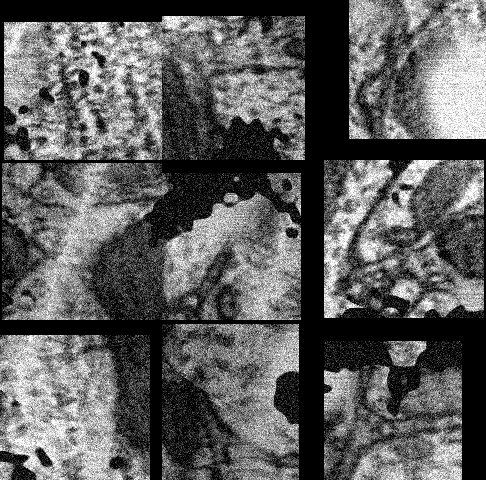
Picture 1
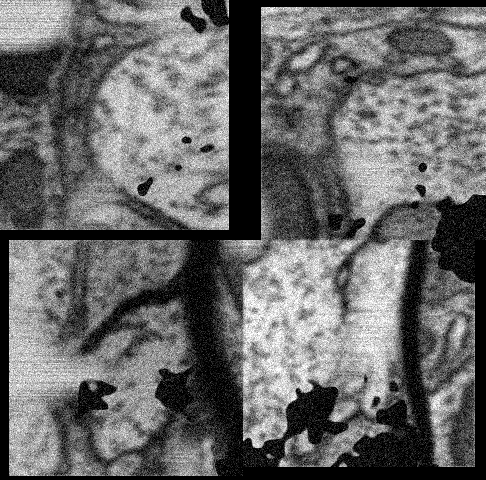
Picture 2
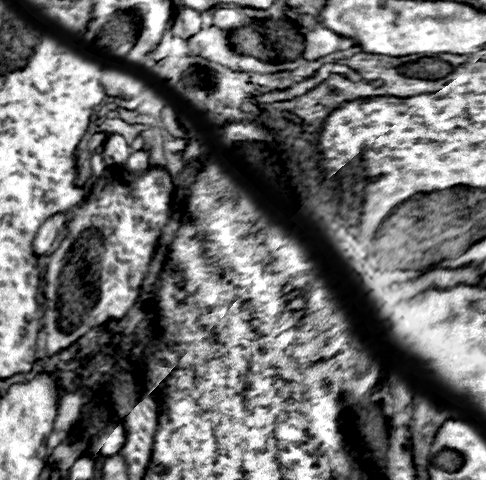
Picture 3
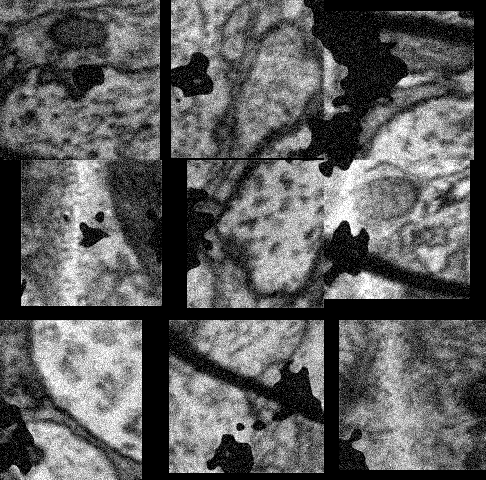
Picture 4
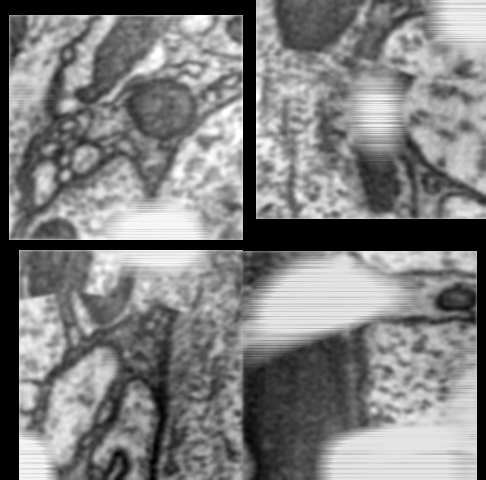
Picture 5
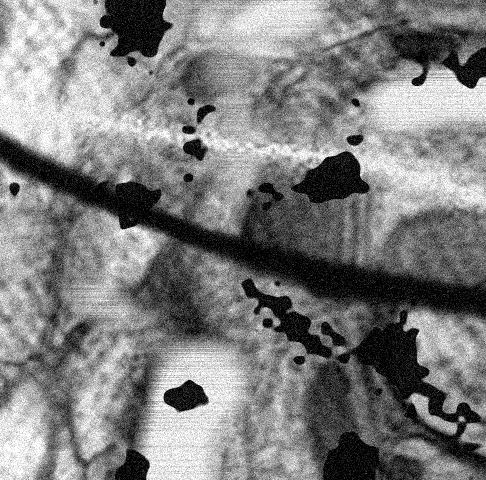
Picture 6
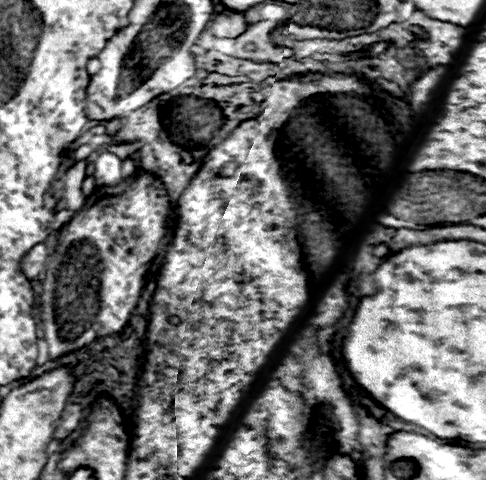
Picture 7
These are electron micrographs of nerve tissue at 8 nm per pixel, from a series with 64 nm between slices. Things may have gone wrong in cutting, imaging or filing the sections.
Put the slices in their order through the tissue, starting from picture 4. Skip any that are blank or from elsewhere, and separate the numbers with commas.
4, 2, 6, 3, 7, 5, 1

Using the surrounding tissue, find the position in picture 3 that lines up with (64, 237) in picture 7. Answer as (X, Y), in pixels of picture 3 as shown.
(72, 214)

